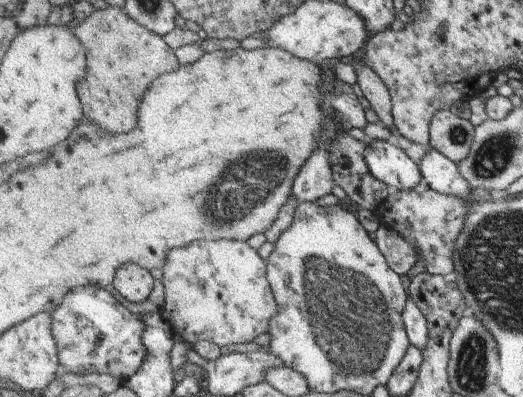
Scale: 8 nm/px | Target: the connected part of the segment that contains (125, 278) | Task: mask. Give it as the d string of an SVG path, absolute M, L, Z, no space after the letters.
M125 264L115 274L113 286L127 301L145 302L154 296L155 278L149 271L139 264Z

